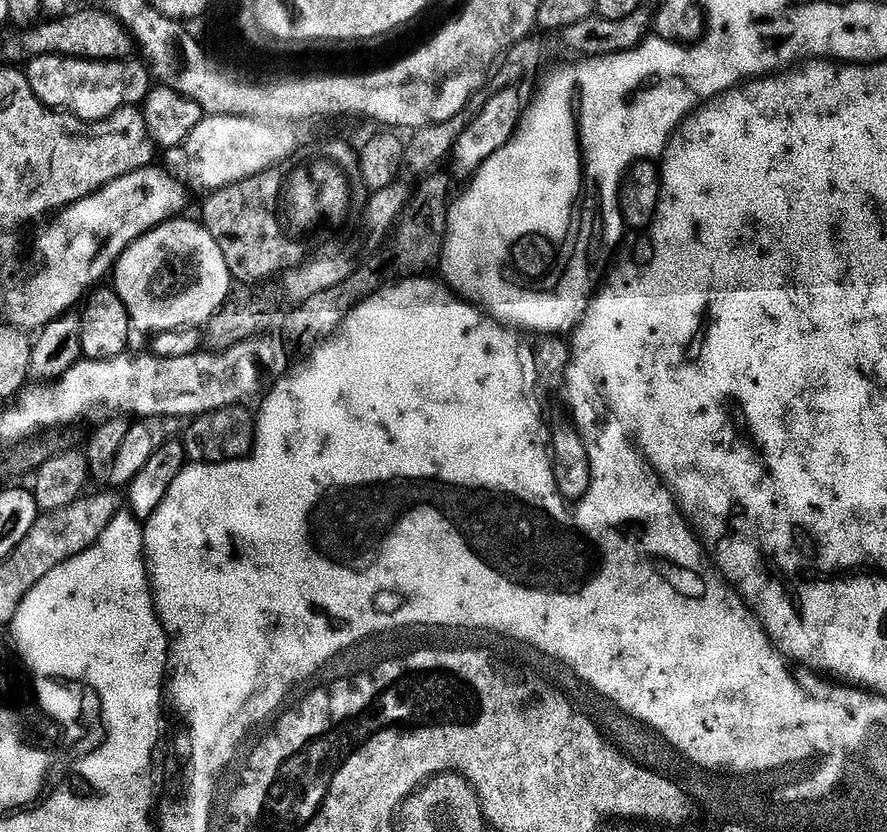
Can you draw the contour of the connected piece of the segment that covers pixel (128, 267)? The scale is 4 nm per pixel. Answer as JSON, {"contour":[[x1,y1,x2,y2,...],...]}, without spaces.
{"contour":[[173,218,149,230,116,262,114,291,122,298,133,329,149,334,203,326,234,291,234,279,214,235,199,219]]}

